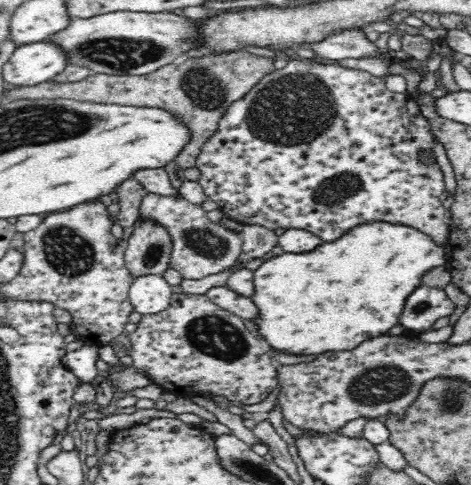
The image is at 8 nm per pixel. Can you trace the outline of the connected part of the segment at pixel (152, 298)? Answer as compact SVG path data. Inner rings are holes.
M143 275L134 278L128 297L139 314L157 314L169 306L173 292L162 275Z

